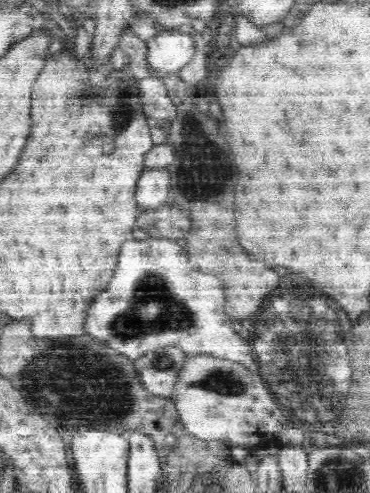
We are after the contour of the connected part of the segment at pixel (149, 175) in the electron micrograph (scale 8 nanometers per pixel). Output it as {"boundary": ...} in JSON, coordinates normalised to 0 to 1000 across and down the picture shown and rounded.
{"boundary":[[[449,339],[386,341],[368,385],[376,424],[384,420],[427,420],[459,402],[459,351],[449,343]]]}

